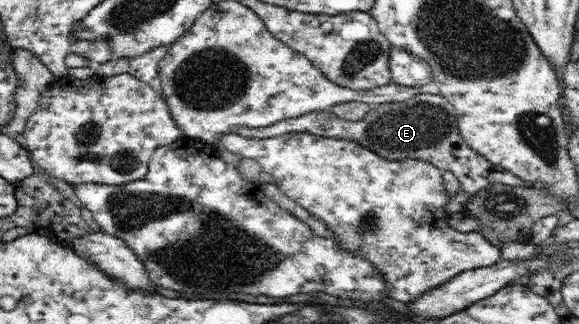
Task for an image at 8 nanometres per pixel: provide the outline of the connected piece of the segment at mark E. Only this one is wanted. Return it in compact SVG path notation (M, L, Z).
M417 93L402 101L379 103L376 110L370 110L358 121L349 121L333 113L331 109L321 112L308 112L292 119L285 119L265 128L241 126L236 133L245 138L273 138L288 132L308 132L315 136L352 140L387 160L415 158L434 164L439 170L452 172L462 190L473 195L489 184L501 183L507 186L534 186L529 181L514 175L511 171L491 164L484 156L475 152L458 131L456 110L444 96L429 93Z

